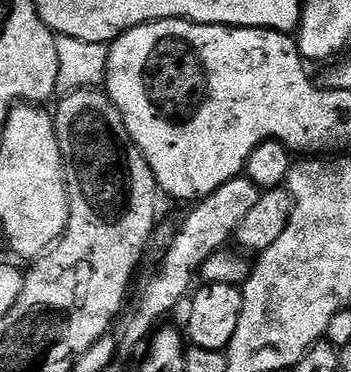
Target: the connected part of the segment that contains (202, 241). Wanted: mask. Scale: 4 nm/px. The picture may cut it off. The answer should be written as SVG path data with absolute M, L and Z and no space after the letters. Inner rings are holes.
M240 176L229 180L229 184L221 184L217 192L198 199L192 205L195 207L180 224L171 247L163 254L163 263L160 264L159 271L148 280L147 287L144 288L143 295L140 296L139 303L136 304L135 311L132 312L131 319L123 330L122 349L124 346L125 349L131 350L134 346L141 345L161 322L159 321L161 318L173 313L182 302L184 305L205 263L220 253L226 247L223 246L226 242L230 243L234 239L236 228L241 224L241 220L245 220L246 214L257 205L260 193L259 187L254 186L245 176Z

